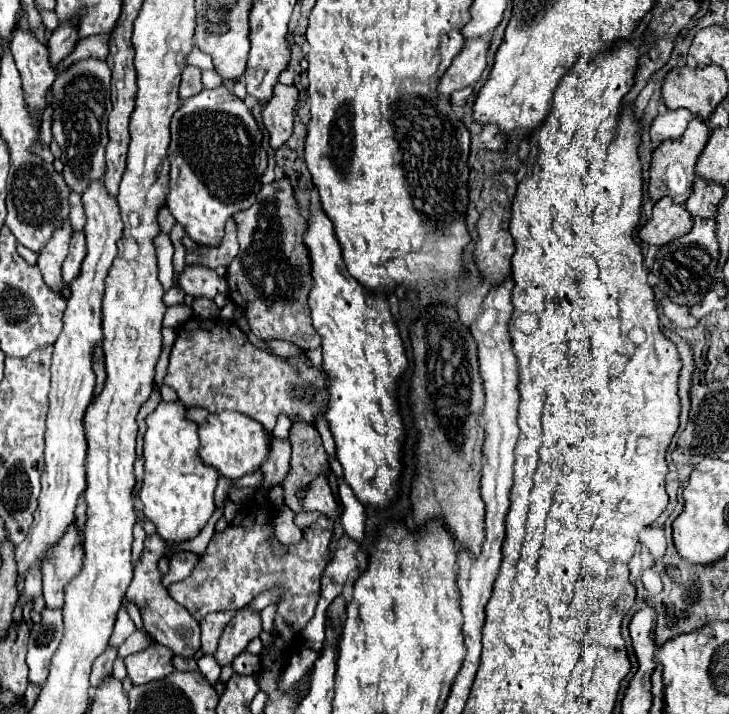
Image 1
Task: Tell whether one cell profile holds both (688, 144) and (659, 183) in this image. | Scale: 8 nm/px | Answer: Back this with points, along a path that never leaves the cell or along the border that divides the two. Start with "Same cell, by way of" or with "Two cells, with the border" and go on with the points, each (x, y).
Same cell, by way of (658, 169)

